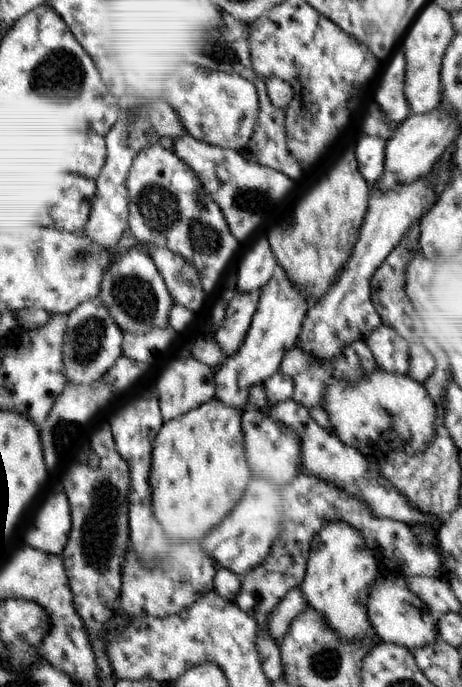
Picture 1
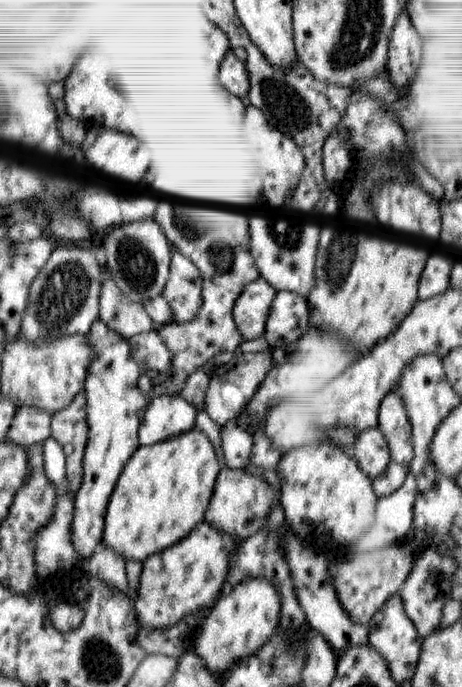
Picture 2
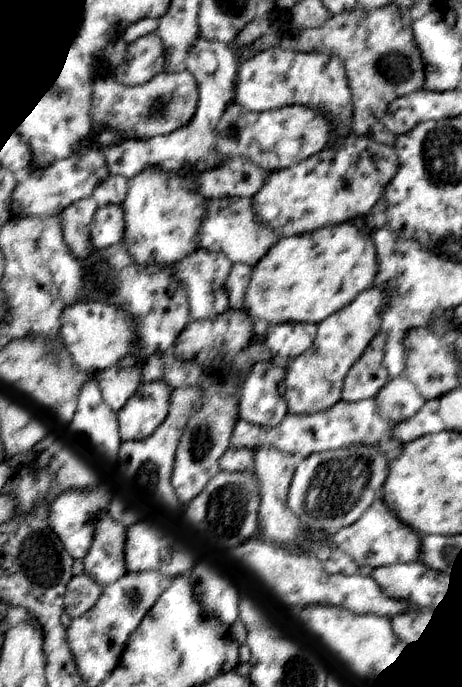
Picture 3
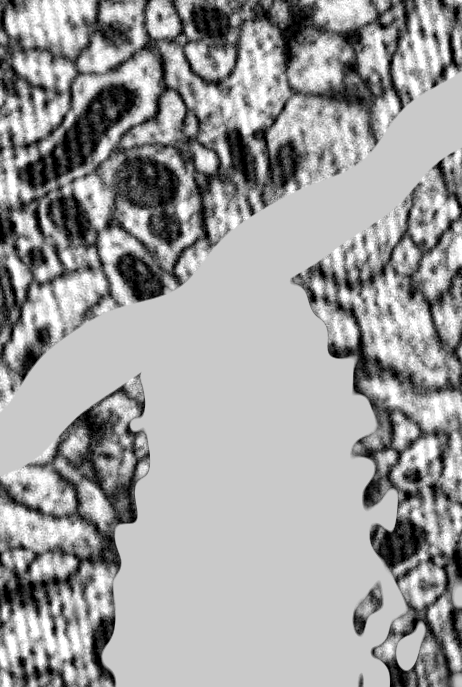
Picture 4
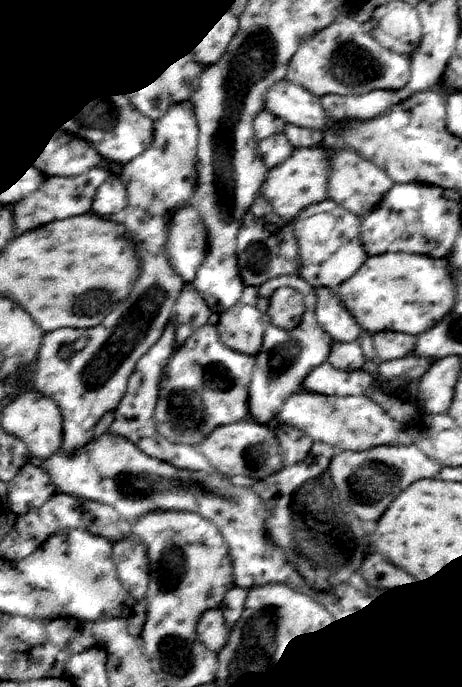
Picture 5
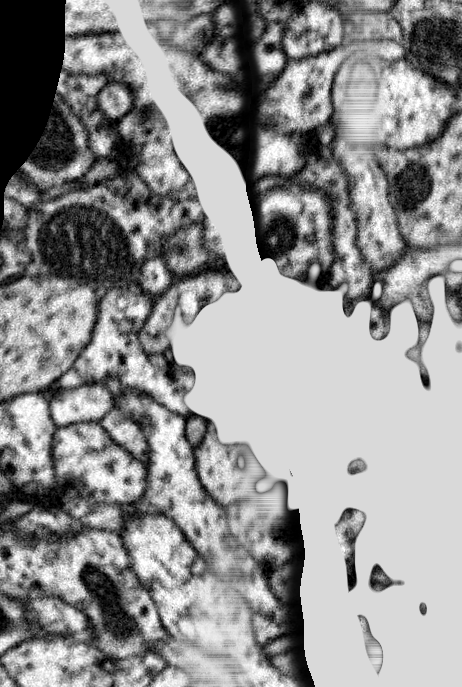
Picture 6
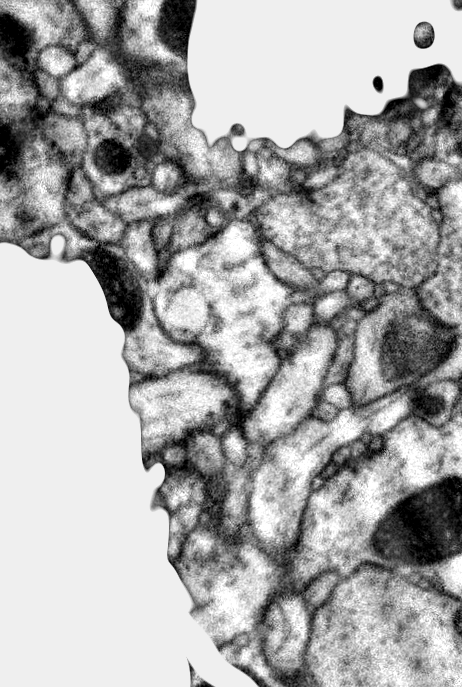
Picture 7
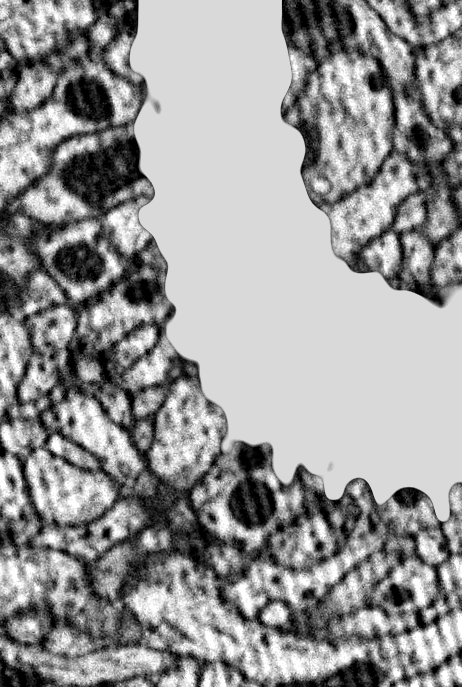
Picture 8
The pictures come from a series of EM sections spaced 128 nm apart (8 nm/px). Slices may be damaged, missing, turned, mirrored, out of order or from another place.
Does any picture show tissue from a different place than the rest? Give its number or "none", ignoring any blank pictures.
7

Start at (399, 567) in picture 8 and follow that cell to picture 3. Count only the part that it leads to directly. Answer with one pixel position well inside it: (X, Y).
(144, 58)

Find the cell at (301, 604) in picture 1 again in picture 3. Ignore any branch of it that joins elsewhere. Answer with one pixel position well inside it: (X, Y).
(400, 115)

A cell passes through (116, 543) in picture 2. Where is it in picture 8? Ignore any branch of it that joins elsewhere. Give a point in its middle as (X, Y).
(192, 429)

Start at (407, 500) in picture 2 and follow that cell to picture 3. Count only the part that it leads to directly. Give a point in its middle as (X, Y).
(194, 146)

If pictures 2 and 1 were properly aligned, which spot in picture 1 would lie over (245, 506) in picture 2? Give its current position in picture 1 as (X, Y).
(288, 436)

